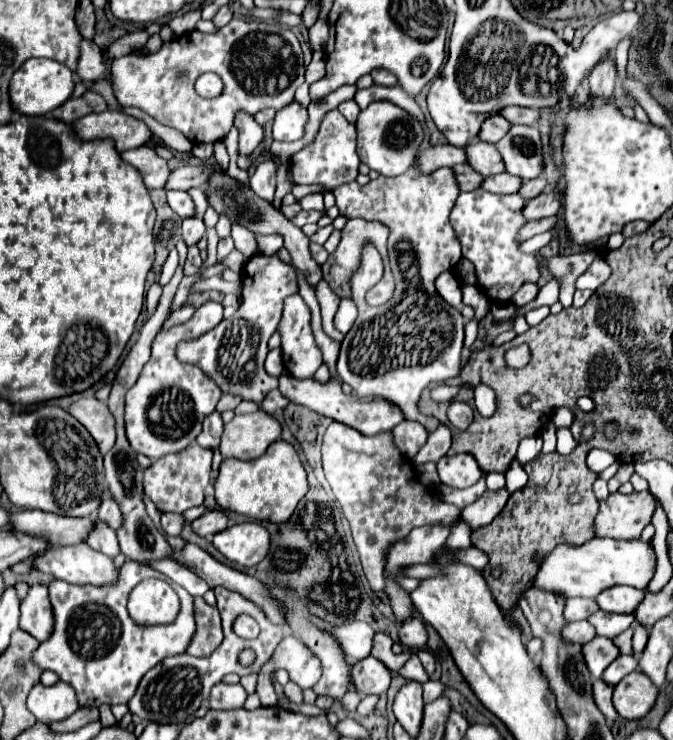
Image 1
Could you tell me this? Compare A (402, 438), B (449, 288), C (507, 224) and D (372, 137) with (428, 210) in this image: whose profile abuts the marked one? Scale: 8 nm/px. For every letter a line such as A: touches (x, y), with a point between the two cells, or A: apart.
A: touches (419, 423)
B: touches (439, 293)
C: touches (453, 228)
D: touches (397, 175)

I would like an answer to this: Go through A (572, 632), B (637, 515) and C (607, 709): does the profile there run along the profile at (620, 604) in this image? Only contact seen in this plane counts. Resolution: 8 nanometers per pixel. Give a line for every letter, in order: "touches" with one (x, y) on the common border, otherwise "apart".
A: apart
B: apart
C: apart

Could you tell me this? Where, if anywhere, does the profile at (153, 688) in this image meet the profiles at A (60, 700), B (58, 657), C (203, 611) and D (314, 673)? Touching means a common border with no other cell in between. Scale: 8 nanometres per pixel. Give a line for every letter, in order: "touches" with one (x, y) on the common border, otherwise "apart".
A: apart
B: touches (150, 669)
C: touches (221, 640)
D: touches (272, 653)

